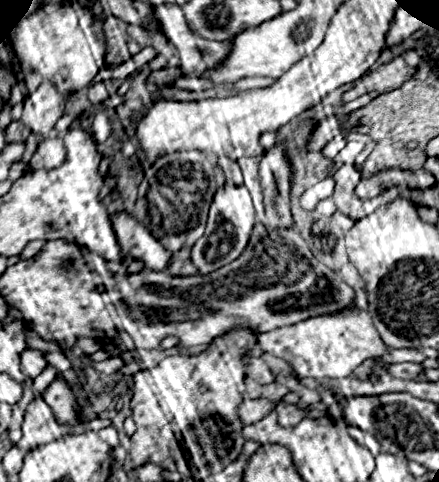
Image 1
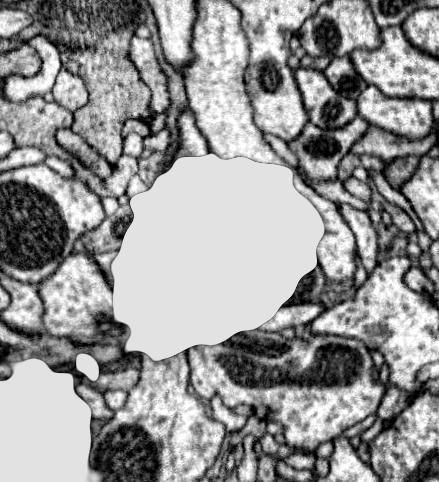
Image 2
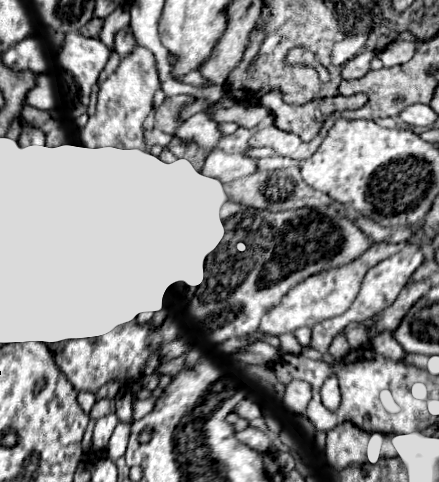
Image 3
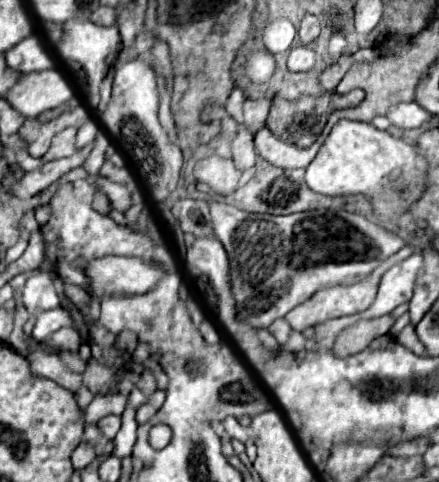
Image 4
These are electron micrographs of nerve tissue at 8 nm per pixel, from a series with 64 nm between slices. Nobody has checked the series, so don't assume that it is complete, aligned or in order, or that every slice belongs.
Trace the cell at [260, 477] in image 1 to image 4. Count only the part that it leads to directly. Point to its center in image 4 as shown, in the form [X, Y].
[349, 463]

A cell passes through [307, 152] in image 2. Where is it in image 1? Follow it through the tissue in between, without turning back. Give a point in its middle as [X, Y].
[198, 54]

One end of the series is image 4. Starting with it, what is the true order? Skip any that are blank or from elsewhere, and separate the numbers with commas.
4, 3, 1, 2

